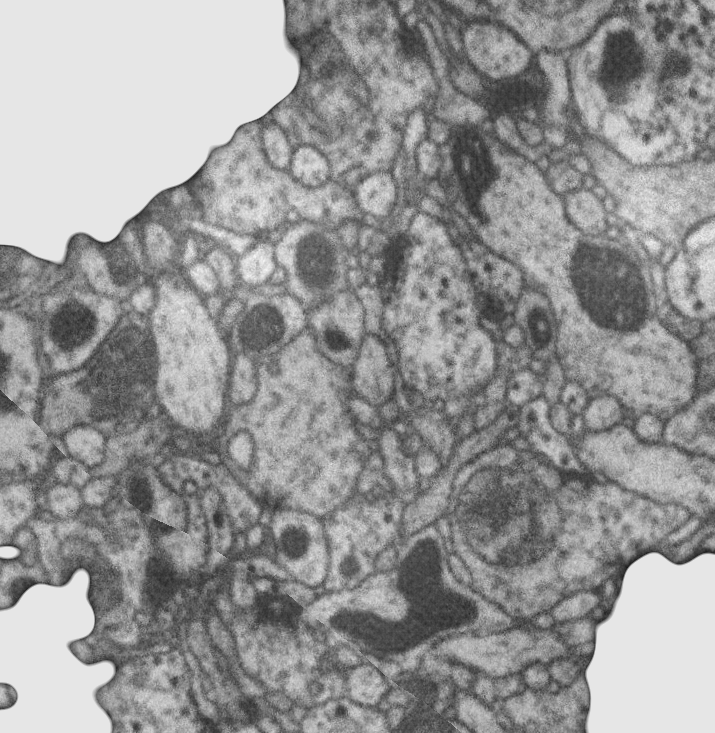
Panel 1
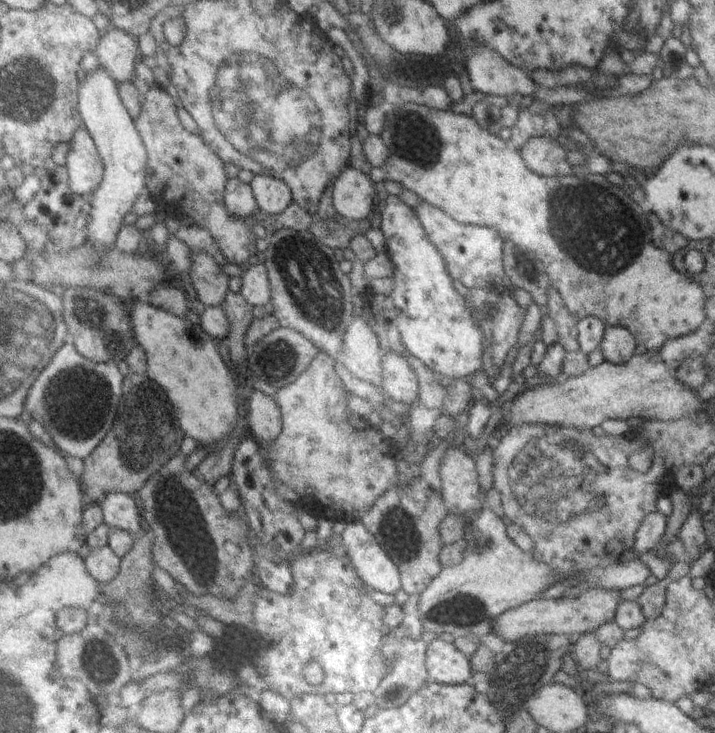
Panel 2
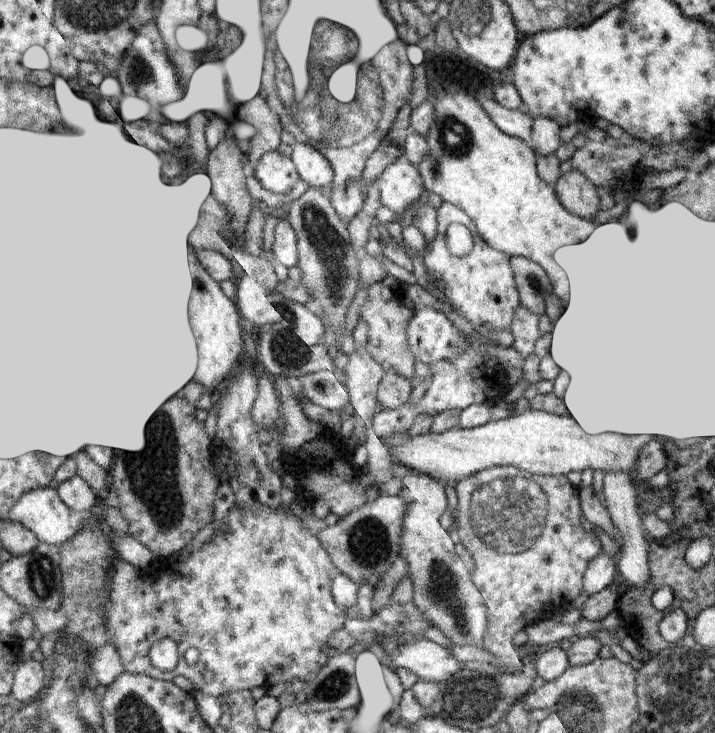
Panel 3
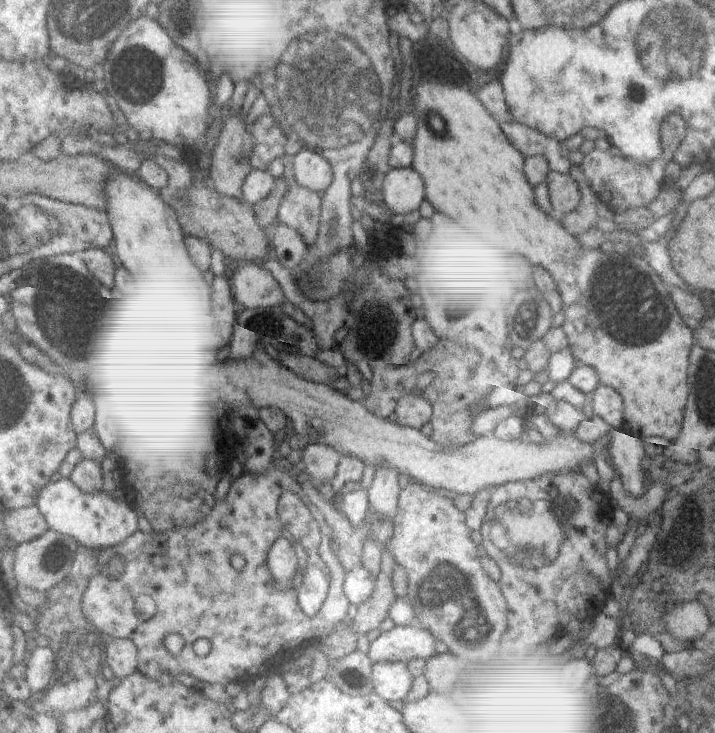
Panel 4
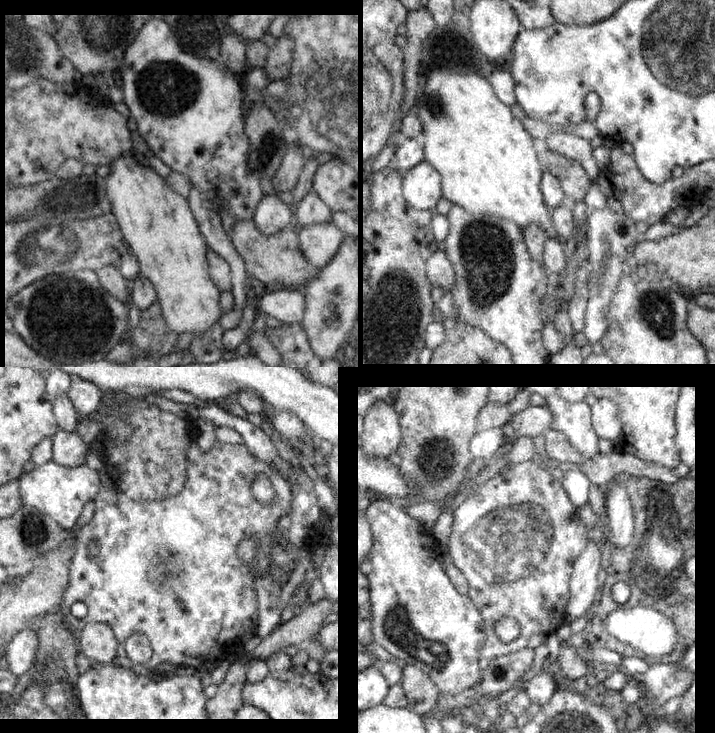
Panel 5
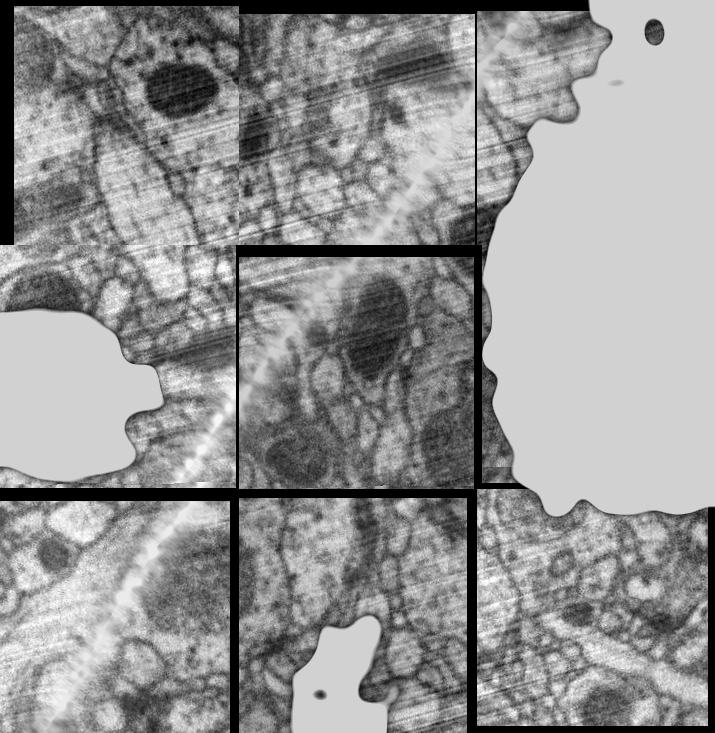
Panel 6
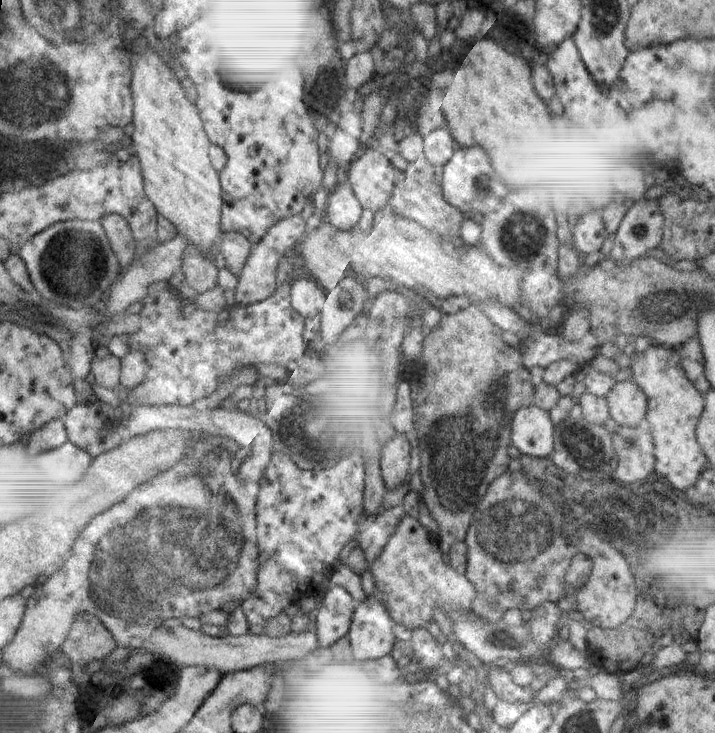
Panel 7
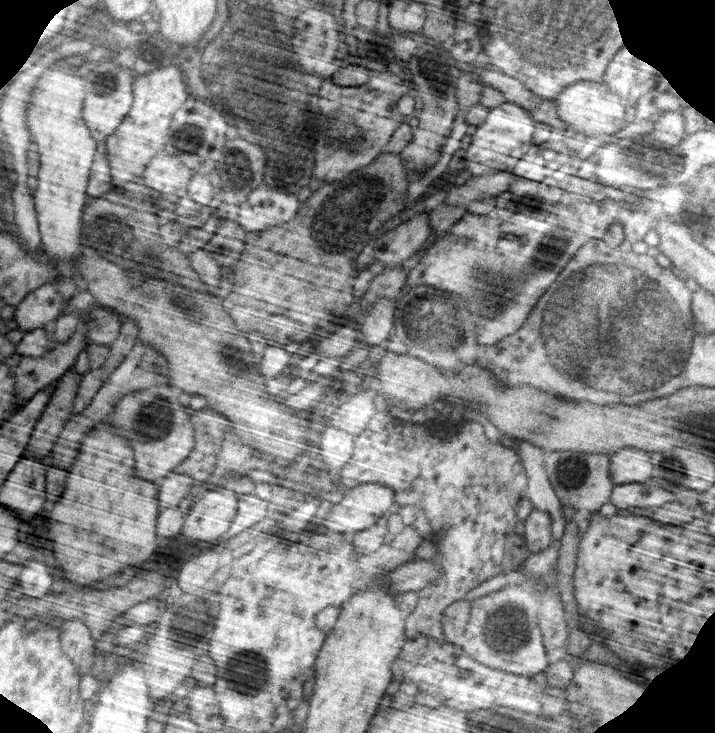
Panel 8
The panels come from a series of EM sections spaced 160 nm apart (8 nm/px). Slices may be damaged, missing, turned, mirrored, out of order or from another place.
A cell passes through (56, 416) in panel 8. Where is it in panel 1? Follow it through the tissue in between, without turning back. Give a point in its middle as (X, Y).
(586, 211)

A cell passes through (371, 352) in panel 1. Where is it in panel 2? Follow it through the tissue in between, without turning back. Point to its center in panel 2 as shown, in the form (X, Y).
(399, 380)

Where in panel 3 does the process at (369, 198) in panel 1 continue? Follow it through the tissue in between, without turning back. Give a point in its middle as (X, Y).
(400, 184)

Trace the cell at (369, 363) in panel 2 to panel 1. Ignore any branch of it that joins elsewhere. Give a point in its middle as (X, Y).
(339, 325)

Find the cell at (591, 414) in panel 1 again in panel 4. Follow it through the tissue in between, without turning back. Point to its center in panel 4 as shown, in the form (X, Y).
(608, 405)

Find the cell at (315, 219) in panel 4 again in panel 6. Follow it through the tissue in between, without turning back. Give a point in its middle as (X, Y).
(285, 179)

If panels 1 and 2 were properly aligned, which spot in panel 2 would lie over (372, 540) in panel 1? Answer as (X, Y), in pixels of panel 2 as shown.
(431, 535)

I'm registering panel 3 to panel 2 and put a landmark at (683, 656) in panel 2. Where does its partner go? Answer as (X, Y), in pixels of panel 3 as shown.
(587, 720)

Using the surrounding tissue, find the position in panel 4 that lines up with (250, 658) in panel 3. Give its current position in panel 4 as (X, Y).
(254, 649)

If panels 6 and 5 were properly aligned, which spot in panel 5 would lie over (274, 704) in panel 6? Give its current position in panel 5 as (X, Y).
(246, 691)

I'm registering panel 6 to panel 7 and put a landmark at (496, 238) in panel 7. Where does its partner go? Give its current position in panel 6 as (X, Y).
(459, 238)

